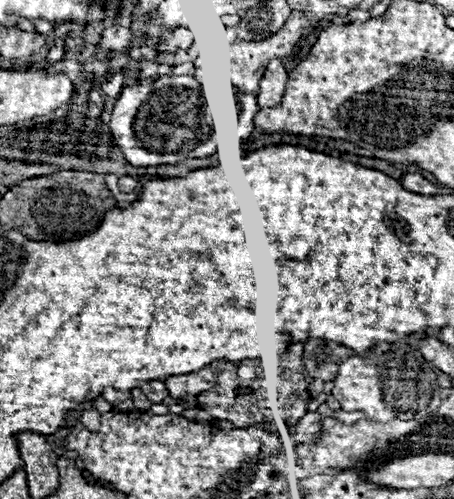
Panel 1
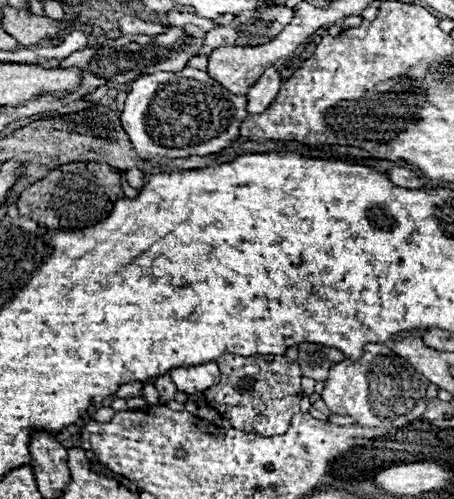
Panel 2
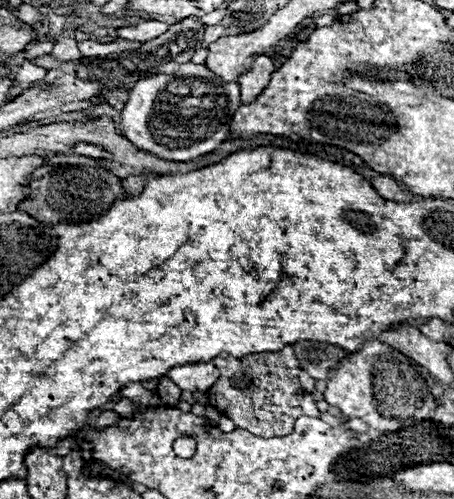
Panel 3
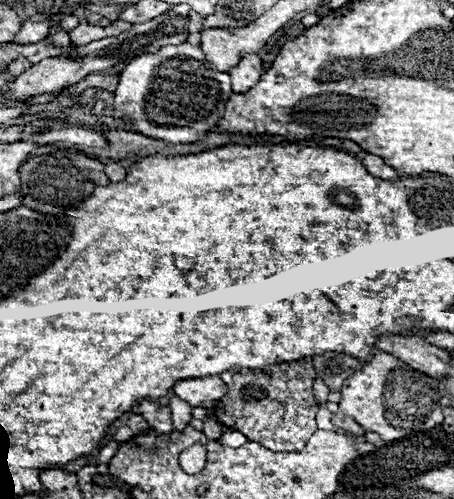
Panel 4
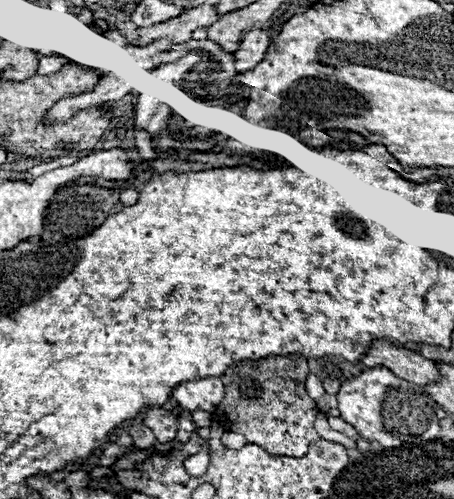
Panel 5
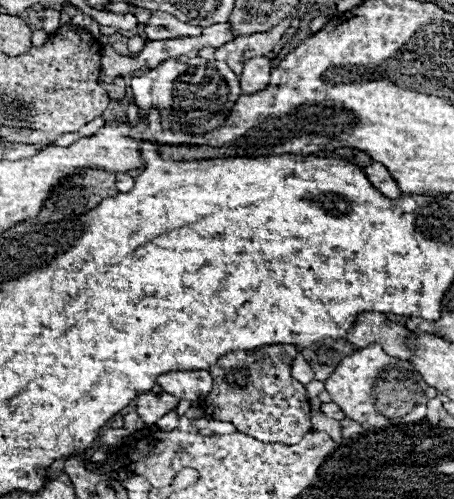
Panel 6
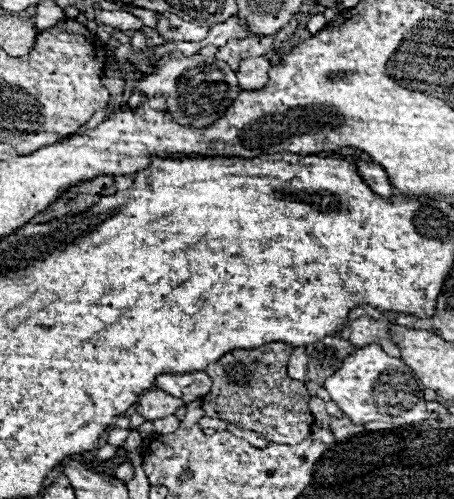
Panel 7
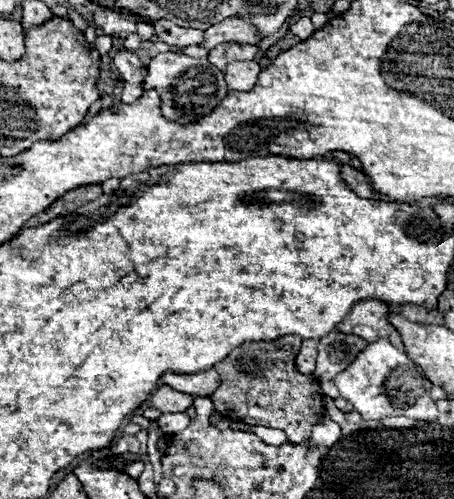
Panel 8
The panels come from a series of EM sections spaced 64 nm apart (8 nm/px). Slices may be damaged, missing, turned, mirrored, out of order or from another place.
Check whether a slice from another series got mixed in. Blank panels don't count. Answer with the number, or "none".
none

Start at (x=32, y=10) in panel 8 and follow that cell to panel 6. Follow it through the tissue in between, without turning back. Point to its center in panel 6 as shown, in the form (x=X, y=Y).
(x=50, y=18)

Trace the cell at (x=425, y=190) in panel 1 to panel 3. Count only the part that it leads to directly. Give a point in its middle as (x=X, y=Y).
(x=389, y=189)

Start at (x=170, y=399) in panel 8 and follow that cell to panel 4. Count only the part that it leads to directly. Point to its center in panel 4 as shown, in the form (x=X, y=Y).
(x=158, y=417)

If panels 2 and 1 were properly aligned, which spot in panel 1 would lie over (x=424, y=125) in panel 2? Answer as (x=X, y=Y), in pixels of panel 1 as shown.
(x=431, y=128)

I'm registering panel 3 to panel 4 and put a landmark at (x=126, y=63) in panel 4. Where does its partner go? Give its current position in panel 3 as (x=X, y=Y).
(x=134, y=80)

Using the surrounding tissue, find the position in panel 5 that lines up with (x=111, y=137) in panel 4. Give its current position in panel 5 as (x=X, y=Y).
(x=126, y=164)

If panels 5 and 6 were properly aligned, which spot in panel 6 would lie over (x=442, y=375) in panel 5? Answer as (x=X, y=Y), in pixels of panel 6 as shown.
(x=434, y=351)

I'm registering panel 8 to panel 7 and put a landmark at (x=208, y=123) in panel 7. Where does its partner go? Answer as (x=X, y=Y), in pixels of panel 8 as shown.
(x=198, y=127)

